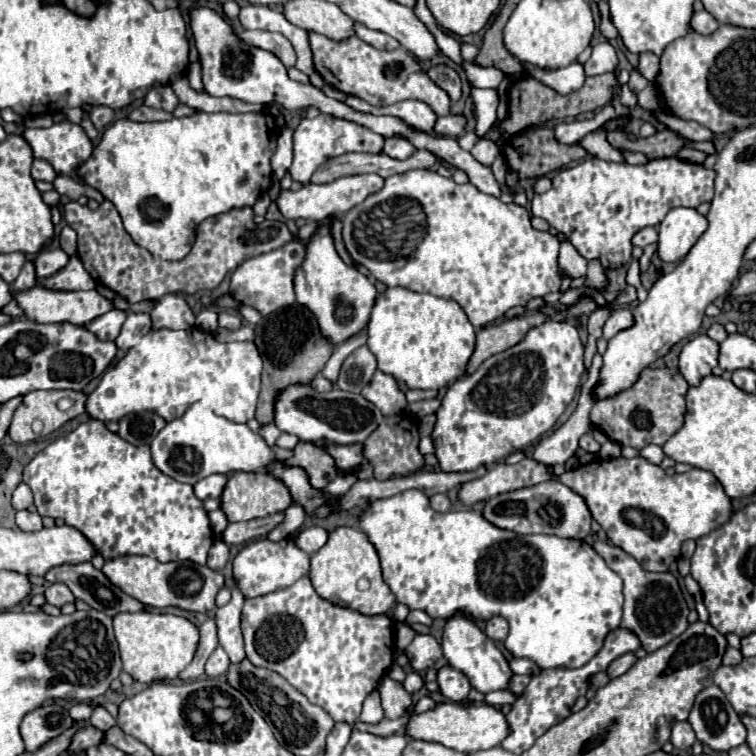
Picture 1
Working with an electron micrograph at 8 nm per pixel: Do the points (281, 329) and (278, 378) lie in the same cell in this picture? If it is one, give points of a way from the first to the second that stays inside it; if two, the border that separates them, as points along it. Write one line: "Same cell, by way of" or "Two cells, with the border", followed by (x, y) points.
Same cell, by way of (278, 354)

